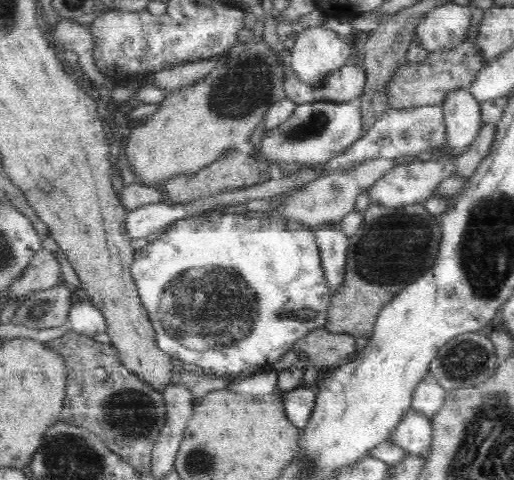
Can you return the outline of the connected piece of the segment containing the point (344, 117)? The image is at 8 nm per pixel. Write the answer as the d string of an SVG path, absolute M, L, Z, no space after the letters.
M360 99L334 103L329 101L314 101L299 104L293 111L293 116L285 120L281 126L261 140L259 153L262 160L273 163L301 164L325 163L334 156L341 154L364 134L363 119L361 119Z

